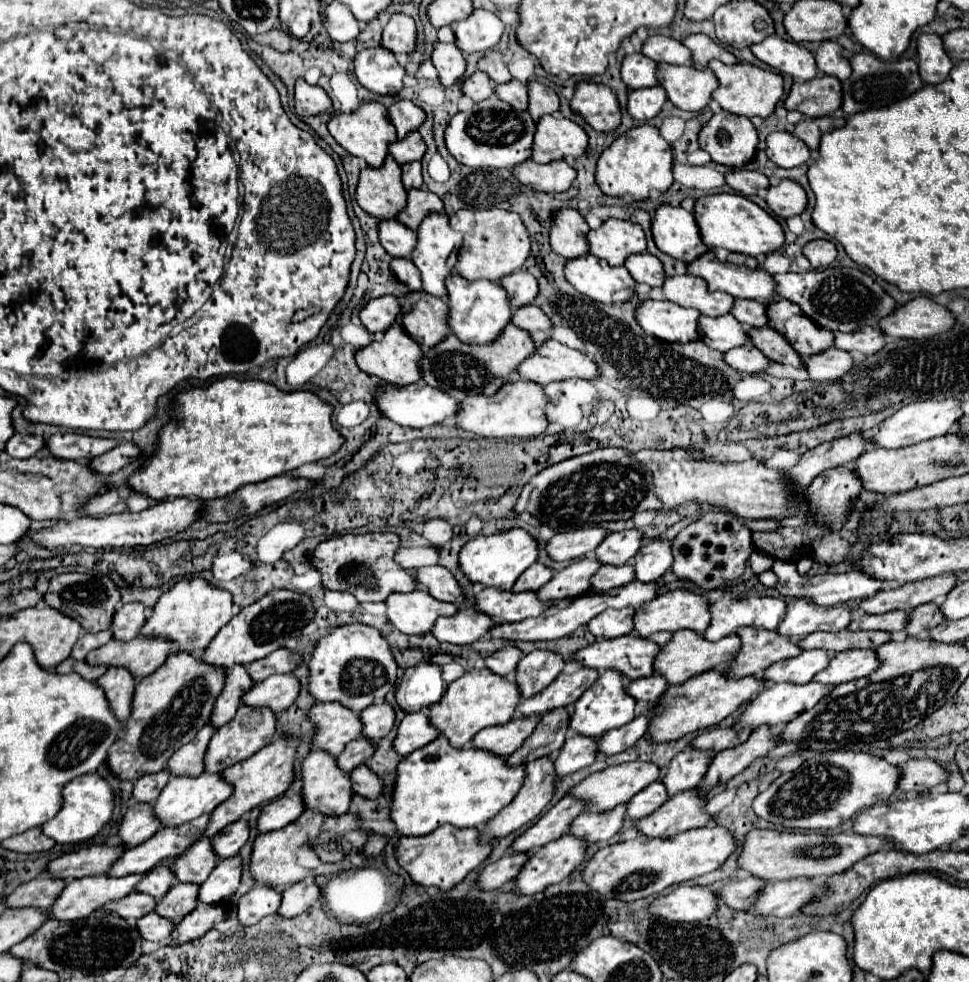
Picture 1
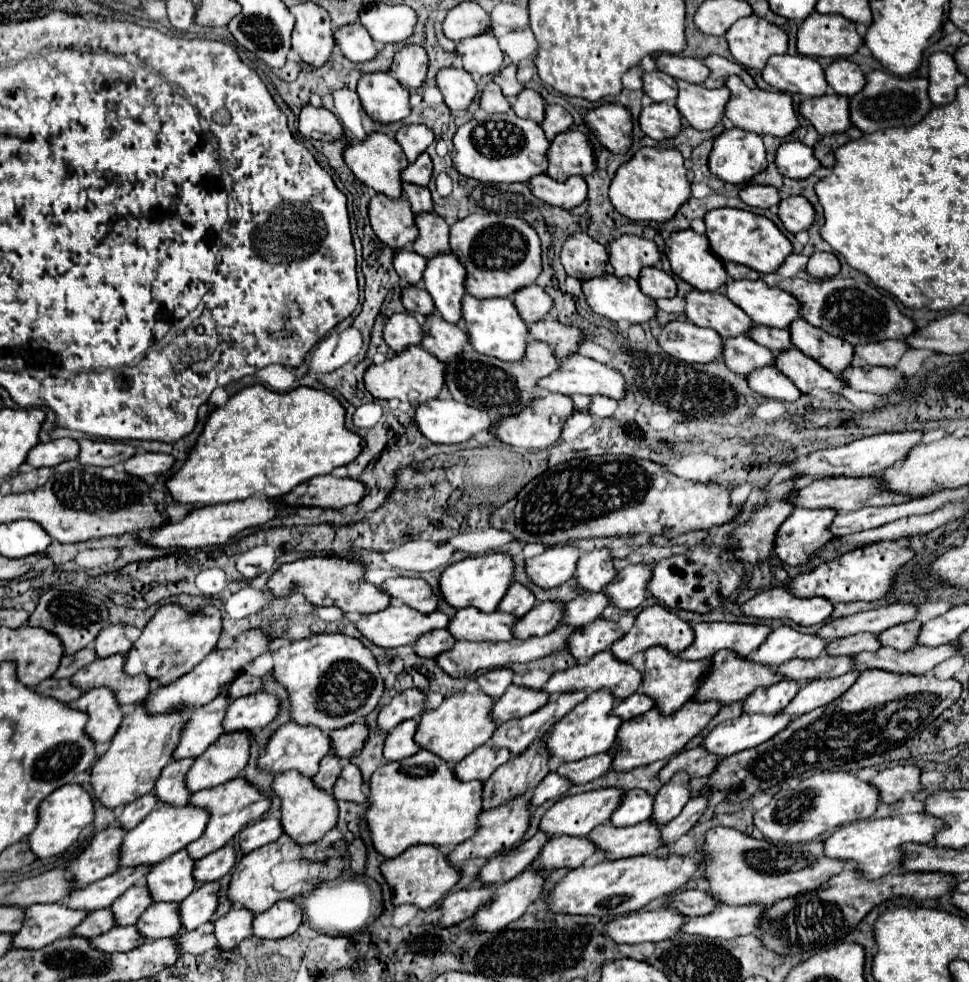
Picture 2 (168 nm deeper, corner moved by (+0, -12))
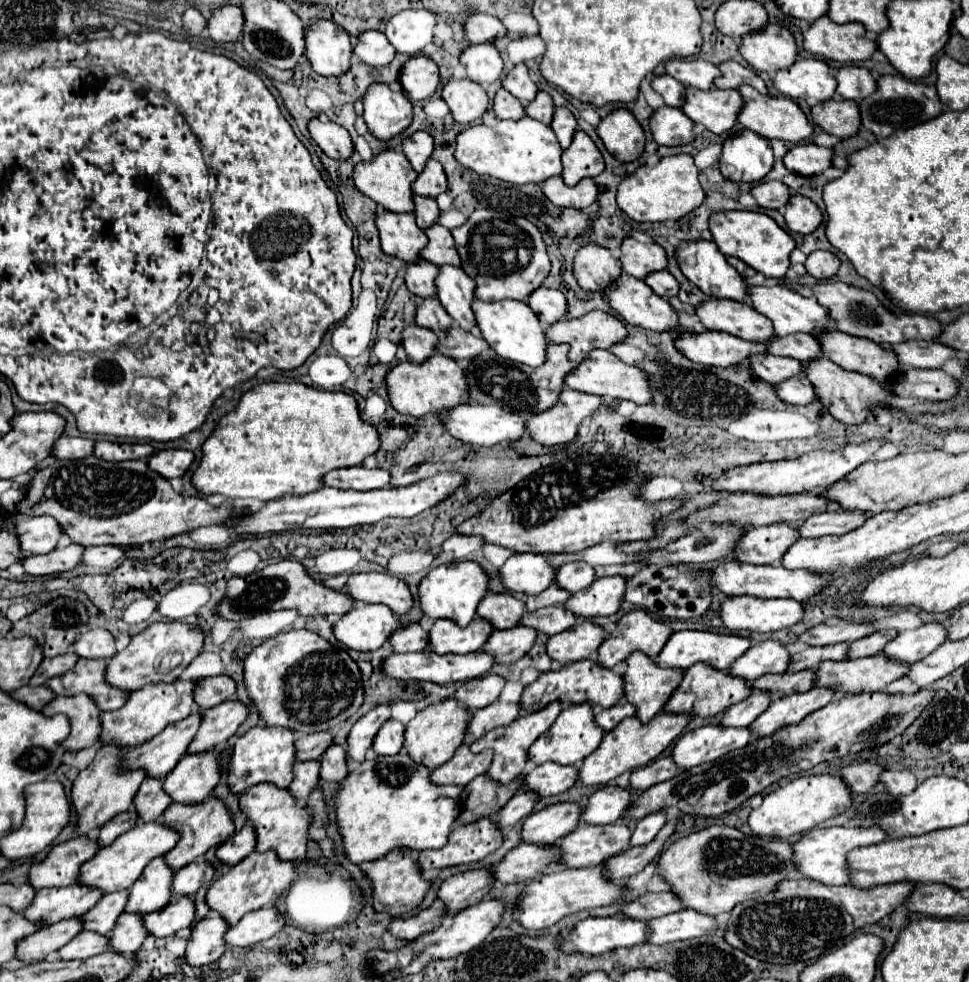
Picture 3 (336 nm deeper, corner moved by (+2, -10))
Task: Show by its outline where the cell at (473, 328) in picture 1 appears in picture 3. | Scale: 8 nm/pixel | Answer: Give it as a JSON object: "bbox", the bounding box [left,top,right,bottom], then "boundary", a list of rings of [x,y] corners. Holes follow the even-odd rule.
{"bbox":[472,300,546,366],"boundary":[[[474,300],[472,302],[472,312],[476,316],[476,324],[482,332],[482,338],[490,344],[490,348],[502,356],[508,358],[512,362],[520,362],[520,364],[528,364],[528,366],[542,366],[544,364],[544,352],[546,352],[546,336],[544,330],[540,328],[540,322],[536,318],[536,314],[532,314],[532,310],[528,308],[526,302],[480,302]]]}

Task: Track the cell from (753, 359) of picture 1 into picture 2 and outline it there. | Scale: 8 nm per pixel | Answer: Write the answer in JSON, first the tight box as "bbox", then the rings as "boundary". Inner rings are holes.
{"bbox":[748,368,802,402],"boundary":[[[762,368],[762,372],[754,372],[754,376],[748,376],[748,384],[764,398],[780,402],[796,402],[802,396],[798,386],[778,368]]]}

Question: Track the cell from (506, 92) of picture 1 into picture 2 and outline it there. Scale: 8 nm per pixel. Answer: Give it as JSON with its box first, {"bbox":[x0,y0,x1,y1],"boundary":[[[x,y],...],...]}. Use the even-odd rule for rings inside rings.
{"bbox":[512,90,546,124],"boundary":[[[524,90],[518,96],[518,100],[514,100],[514,104],[512,104],[512,110],[516,112],[516,116],[530,118],[538,124],[542,124],[542,120],[544,120],[544,108],[546,108],[544,98],[534,90]]]}

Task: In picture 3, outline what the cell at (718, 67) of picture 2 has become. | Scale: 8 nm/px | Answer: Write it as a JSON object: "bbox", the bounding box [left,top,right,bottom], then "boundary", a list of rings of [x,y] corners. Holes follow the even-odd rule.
{"bbox":[714,60,768,94],"boundary":[[[728,60],[728,62],[722,62],[718,64],[722,76],[716,78],[714,86],[716,88],[736,88],[740,84],[750,84],[754,86],[760,94],[768,94],[766,90],[766,84],[762,82],[762,78],[752,70],[752,68],[746,68],[734,60]]]}

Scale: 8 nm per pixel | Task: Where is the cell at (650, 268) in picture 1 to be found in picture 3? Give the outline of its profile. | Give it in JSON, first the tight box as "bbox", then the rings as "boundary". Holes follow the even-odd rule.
{"bbox":[644,270,678,298],"boundary":[[[668,270],[652,272],[652,274],[648,274],[648,278],[644,278],[644,282],[654,290],[654,294],[658,294],[662,298],[670,298],[670,296],[678,294],[678,280]]]}

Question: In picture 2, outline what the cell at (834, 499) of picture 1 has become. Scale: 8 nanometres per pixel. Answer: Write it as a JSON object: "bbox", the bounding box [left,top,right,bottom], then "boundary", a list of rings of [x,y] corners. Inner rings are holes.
{"bbox":[772,510,836,566],"boundary":[[[794,510],[778,528],[772,554],[790,566],[808,562],[814,552],[830,542],[828,526],[834,516],[836,512],[830,510]]]}

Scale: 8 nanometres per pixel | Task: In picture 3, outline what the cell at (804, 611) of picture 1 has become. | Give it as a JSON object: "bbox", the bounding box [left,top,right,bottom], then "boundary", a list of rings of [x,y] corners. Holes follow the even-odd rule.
{"bbox":[728,640,790,682],"boundary":[[[764,640],[754,644],[746,654],[742,654],[728,670],[732,676],[754,682],[756,678],[770,672],[786,672],[790,662],[788,646],[776,640]]]}

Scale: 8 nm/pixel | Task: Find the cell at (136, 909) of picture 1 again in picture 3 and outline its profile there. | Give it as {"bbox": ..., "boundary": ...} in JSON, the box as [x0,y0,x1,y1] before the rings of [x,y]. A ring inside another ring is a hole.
{"bbox":[16,918,84,964],"boundary":[[[70,918],[70,920],[60,920],[52,926],[44,926],[36,934],[24,938],[18,944],[16,958],[24,964],[44,960],[50,952],[60,950],[60,946],[68,944],[76,934],[80,934],[84,926],[80,926],[80,918]]]}

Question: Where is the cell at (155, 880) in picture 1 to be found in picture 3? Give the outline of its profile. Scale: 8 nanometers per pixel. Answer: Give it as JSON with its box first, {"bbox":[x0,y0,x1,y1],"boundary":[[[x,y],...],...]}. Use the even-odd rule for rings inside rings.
{"bbox":[84,890,128,934],"boundary":[[[120,890],[116,894],[104,894],[104,898],[86,912],[84,928],[100,934],[112,934],[112,926],[116,926],[116,918],[124,912],[124,902],[128,902],[128,890]]]}

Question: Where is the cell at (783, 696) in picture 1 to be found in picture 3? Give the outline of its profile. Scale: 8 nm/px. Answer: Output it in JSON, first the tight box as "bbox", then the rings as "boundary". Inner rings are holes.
{"bbox":[672,724,752,770],"boundary":[[[708,724],[684,734],[676,742],[672,758],[682,770],[690,770],[698,764],[712,762],[732,750],[744,748],[750,740],[752,740],[750,726],[732,728],[732,726]]]}

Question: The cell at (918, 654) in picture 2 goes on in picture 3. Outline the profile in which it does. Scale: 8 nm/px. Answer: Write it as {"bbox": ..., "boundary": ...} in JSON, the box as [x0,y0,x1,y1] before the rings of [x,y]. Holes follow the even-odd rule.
{"bbox":[816,654,908,692],"boundary":[[[886,654],[856,660],[822,662],[818,666],[816,686],[834,686],[840,692],[884,690],[890,682],[906,676],[908,666],[892,662]]]}

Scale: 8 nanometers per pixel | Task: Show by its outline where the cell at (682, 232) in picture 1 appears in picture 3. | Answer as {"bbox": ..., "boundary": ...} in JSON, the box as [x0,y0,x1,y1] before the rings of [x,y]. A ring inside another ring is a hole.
{"bbox":[676,240,746,302],"boundary":[[[690,240],[682,242],[682,246],[676,248],[676,260],[682,270],[682,274],[696,284],[706,296],[710,298],[730,298],[744,302],[746,298],[746,282],[742,282],[740,274],[726,262],[724,254],[720,254],[718,246],[712,240]]]}

